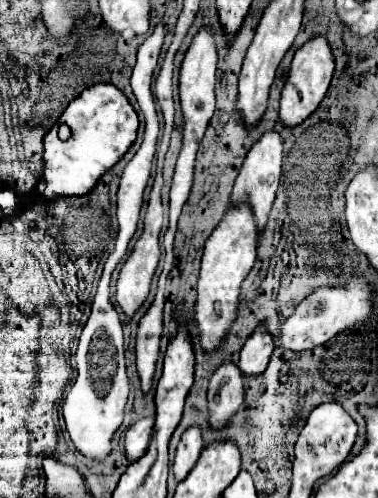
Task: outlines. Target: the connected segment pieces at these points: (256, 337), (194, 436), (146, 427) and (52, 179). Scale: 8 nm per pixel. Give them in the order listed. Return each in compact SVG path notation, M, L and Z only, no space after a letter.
M265 325L257 327L249 339L245 341L243 349L241 349L241 359L239 359L239 369L247 375L247 373L263 373L265 365L269 363L269 357L275 349L273 343L273 335L269 333L269 329Z
M191 425L179 441L177 453L175 453L175 463L173 463L173 473L177 481L183 481L189 473L189 469L193 469L193 465L197 463L197 457L203 449L203 435L201 435L201 427L199 425Z
M153 417L141 419L125 431L125 451L129 459L139 459L145 453L151 431L153 431Z
M97 83L87 87L67 105L61 119L69 125L71 137L67 141L61 141L53 131L45 135L45 169L43 181L37 187L37 193L45 199L89 193L99 177L107 169L111 169L133 145L139 127L135 109L127 101L127 97L111 83Z

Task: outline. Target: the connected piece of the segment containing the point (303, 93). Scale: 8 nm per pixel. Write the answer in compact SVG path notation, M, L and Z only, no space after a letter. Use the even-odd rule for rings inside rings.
M311 37L303 47L299 47L293 55L291 61L291 69L281 93L281 121L287 127L295 127L299 125L303 119L307 119L317 105L321 103L321 99L325 97L329 83L333 77L333 53L331 53L331 45L327 43L325 37Z

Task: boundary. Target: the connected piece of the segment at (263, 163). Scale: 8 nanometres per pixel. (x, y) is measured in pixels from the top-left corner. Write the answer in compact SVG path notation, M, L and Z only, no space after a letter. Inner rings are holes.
M271 129L271 131L263 133L259 137L259 141L249 149L249 153L247 153L247 157L241 165L241 171L235 179L231 201L233 203L245 203L247 201L253 207L255 221L259 225L259 233L265 227L269 209L271 209L273 199L275 199L275 191L277 191L277 185L279 185L279 175L281 175L281 157L283 157L283 139L277 131Z

